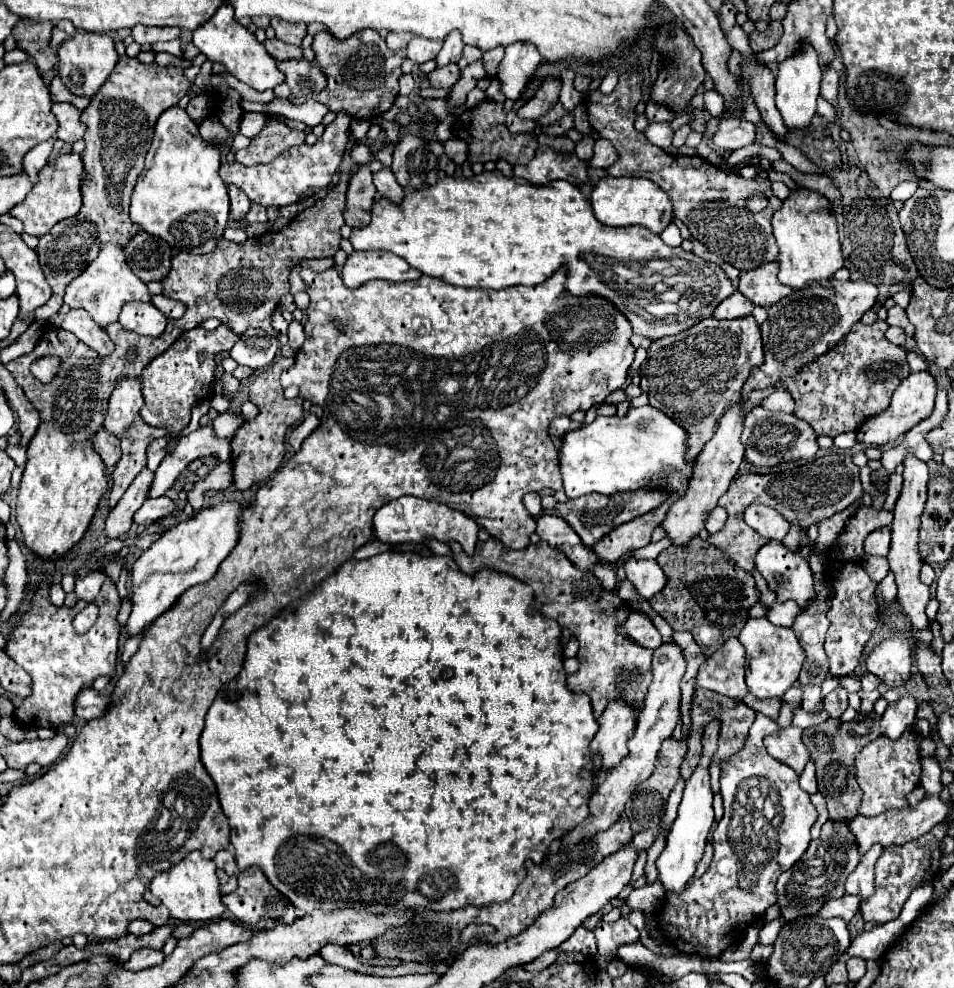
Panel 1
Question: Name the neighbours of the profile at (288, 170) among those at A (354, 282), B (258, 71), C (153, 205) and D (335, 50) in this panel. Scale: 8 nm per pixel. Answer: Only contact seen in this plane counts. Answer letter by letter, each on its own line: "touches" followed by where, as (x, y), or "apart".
A: apart
B: apart
C: touches (220, 176)
D: touches (345, 112)

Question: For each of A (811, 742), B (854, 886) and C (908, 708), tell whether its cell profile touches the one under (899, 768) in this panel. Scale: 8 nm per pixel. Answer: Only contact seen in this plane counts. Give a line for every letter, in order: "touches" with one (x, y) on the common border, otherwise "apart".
A: touches (856, 774)
B: apart
C: touches (898, 736)

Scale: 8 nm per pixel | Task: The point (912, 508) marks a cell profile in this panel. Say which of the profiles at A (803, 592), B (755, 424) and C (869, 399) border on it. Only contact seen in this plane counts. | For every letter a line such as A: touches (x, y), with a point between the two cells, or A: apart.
A: apart
B: apart
C: apart

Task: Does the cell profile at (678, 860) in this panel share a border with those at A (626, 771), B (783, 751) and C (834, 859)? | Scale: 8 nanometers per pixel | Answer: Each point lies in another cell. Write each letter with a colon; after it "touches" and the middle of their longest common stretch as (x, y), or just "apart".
A: apart
B: apart
C: apart

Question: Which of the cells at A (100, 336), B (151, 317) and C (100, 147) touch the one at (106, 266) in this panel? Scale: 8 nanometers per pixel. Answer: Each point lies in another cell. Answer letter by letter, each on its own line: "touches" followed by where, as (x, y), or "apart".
A: touches (90, 315)
B: touches (130, 302)
C: touches (92, 260)

